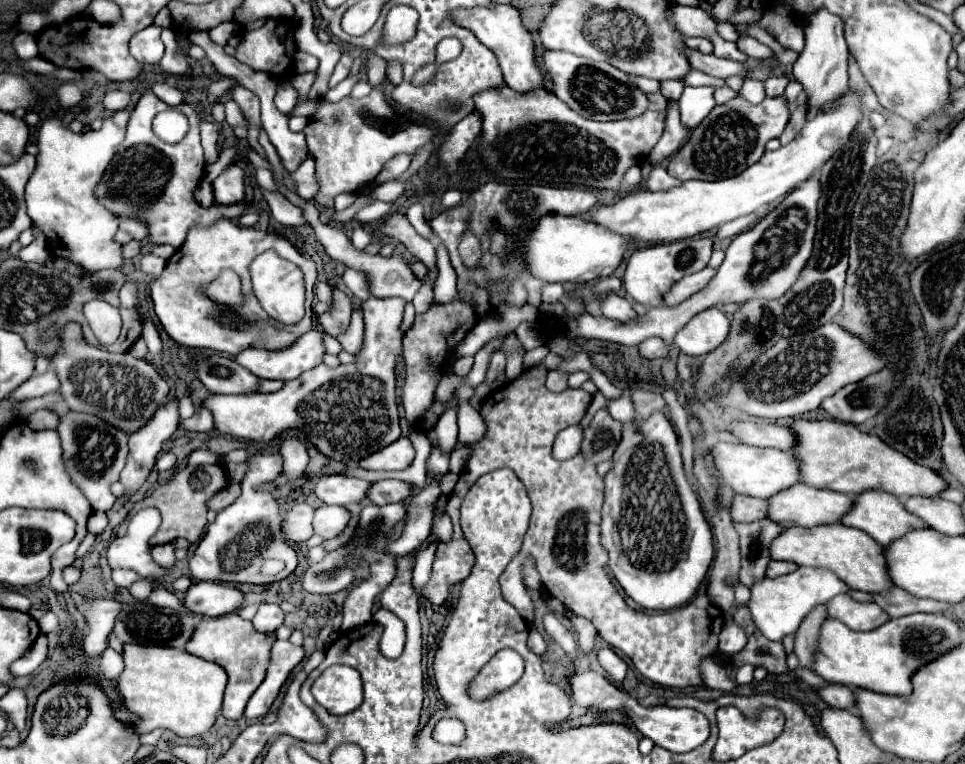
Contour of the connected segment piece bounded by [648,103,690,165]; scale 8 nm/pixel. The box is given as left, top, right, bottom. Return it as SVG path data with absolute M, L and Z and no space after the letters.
M668 103L666 107L666 123L664 123L664 133L660 137L660 141L656 143L656 147L650 153L650 163L658 165L664 159L670 159L690 137L690 129L684 127L684 123L680 121L680 111L676 103Z

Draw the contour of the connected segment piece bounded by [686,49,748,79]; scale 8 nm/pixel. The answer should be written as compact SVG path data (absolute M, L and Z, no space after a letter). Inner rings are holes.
M686 49L686 53L688 53L688 59L692 61L692 67L700 69L706 75L722 77L722 79L726 79L730 75L740 75L746 79L746 75L748 75L748 67L744 63L738 63L732 59L720 59L716 55L704 55L694 49Z

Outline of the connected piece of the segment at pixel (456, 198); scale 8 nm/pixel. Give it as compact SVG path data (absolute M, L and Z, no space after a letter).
M448 188L446 193L442 195L442 205L444 205L444 209L452 209L452 207L456 207L461 200L462 194L460 191L451 191L451 188Z

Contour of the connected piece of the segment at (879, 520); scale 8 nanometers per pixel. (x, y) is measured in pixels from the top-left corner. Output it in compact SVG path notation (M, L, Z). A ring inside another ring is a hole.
M864 491L864 493L856 495L856 505L852 507L852 513L848 513L844 517L842 523L848 525L848 527L854 527L854 529L860 529L860 531L868 533L874 541L878 541L884 547L894 543L894 541L898 541L900 537L904 537L906 533L910 533L914 529L926 529L928 527L920 517L912 515L910 511L906 511L906 507L904 507L900 497L884 493L884 491Z

